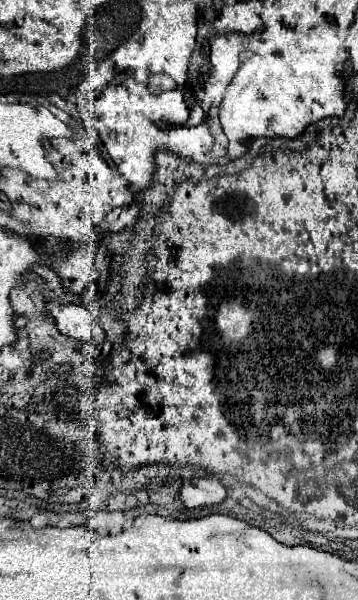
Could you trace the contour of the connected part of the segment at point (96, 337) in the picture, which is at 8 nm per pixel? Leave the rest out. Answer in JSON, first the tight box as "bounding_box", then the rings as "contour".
{"bounding_box":[46,301,104,343],"contour":[[[46,301],[48,311],[54,315],[58,329],[74,339],[88,341],[88,343],[102,343],[104,341],[104,331],[90,313],[80,303],[60,303],[60,301]]]}

